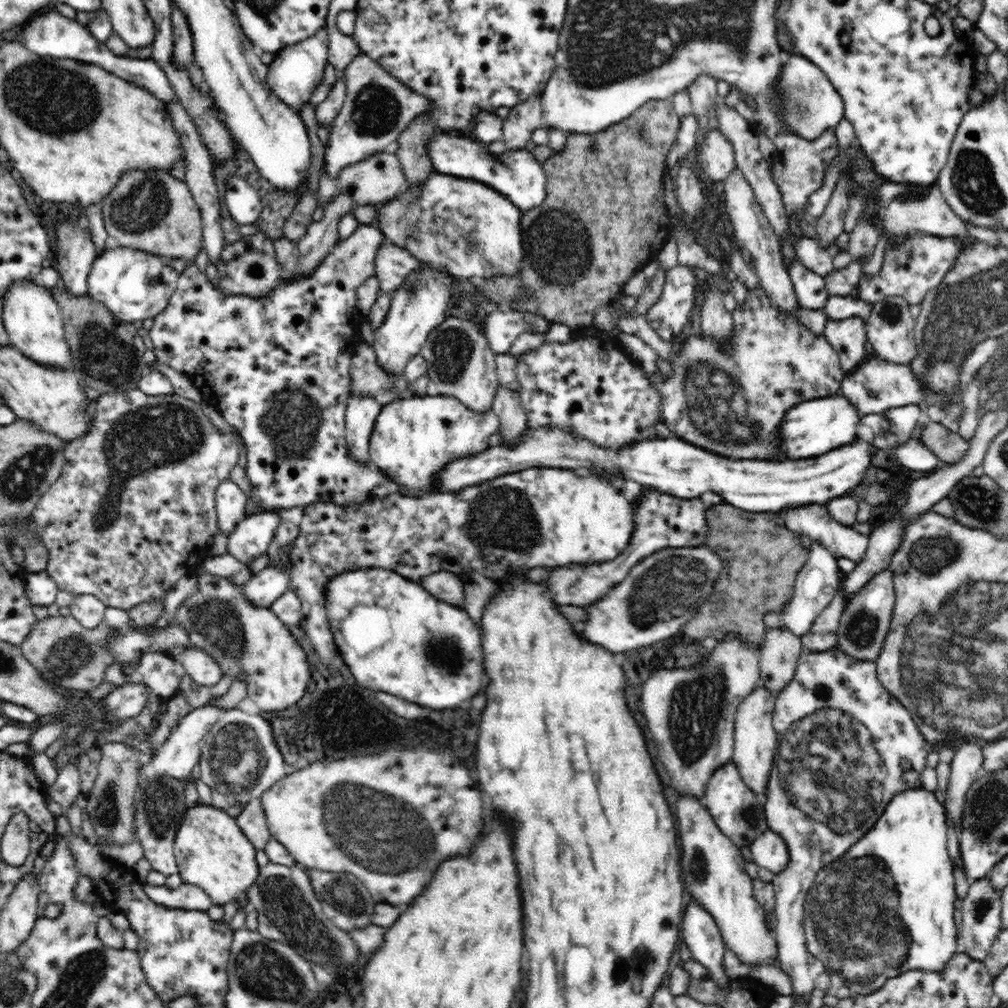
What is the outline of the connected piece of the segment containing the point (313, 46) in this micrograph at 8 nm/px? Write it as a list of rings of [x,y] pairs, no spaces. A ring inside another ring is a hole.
[[[322,27],[310,38],[280,50],[276,53],[274,61],[268,65],[266,84],[268,84],[272,93],[278,95],[278,98],[282,99],[298,114],[300,114],[302,106],[309,102],[309,96],[315,86],[322,84],[325,65],[328,64],[328,44],[328,29],[327,27]]]

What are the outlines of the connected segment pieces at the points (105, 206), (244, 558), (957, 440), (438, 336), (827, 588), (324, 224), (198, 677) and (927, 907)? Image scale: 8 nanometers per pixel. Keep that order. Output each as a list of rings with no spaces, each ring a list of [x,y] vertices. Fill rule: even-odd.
[[[128,169],[122,176],[119,178],[120,182],[118,182],[118,186],[114,186],[114,190],[104,198],[100,202],[101,213],[103,214],[103,223],[105,224],[105,229],[108,236],[112,236],[114,240],[118,240],[118,244],[121,244],[123,247],[128,247],[131,249],[140,249],[143,251],[148,251],[149,253],[158,255],[160,257],[166,258],[179,258],[184,259],[186,261],[186,266],[194,263],[197,254],[202,248],[203,244],[203,228],[201,223],[201,214],[198,210],[198,205],[196,205],[196,201],[194,201],[192,192],[190,192],[188,185],[185,181],[180,181],[170,175],[170,172],[162,170],[142,170],[142,169]]]
[[[275,511],[246,515],[230,532],[227,552],[244,565],[249,565],[268,551],[279,530],[280,520],[280,515]]]
[[[928,424],[917,436],[943,464],[954,465],[968,452],[969,442],[942,424]]]
[[[458,317],[444,319],[430,331],[420,355],[427,362],[429,377],[436,384],[440,396],[454,396],[462,405],[475,412],[492,410],[499,386],[496,375],[497,354],[490,349],[478,324]]]
[[[814,541],[808,552],[807,561],[799,570],[795,578],[795,586],[790,602],[783,606],[782,611],[766,613],[763,616],[763,623],[767,629],[782,627],[790,629],[794,635],[801,638],[806,634],[816,617],[830,604],[842,580],[842,572],[838,568],[837,558],[822,543]]]
[[[336,192],[331,202],[324,208],[324,216],[320,221],[313,221],[307,228],[306,234],[299,241],[292,241],[282,236],[275,239],[276,259],[280,263],[281,280],[291,281],[301,279],[309,275],[323,261],[323,258],[334,250],[334,245],[342,238],[339,238],[338,223],[340,218],[354,208],[354,199],[350,194]]]
[[[194,646],[187,647],[178,657],[187,676],[200,686],[214,686],[224,678],[219,664],[209,654]]]
[[[923,786],[898,791],[874,826],[846,854],[818,872],[805,905],[803,923],[807,950],[821,960],[830,973],[844,977],[844,984],[850,989],[851,996],[874,992],[887,979],[907,970],[941,971],[948,960],[958,954],[956,946],[959,934],[954,925],[957,896],[954,862],[947,847],[946,816],[944,806],[936,795]],[[844,870],[846,874],[854,874],[854,884],[848,884],[848,880],[844,882]]]

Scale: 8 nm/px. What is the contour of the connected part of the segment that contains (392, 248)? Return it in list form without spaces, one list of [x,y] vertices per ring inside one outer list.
[[[386,242],[378,247],[375,256],[375,276],[385,293],[396,290],[412,271],[420,269],[420,261],[405,248]]]

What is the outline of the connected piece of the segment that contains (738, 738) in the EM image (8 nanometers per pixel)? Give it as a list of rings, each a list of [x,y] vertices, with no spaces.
[[[758,687],[746,695],[738,705],[734,721],[732,762],[737,766],[742,780],[756,794],[765,794],[771,768],[777,758],[780,740],[773,727],[775,696],[766,687]]]

